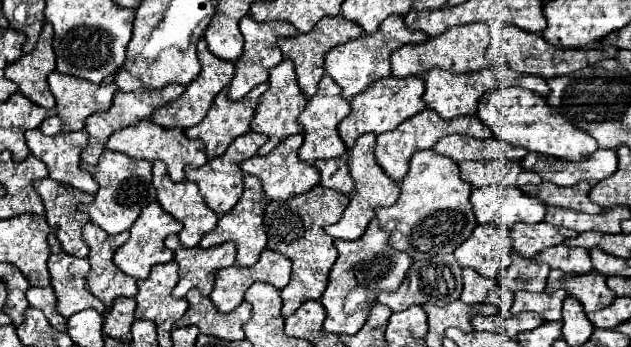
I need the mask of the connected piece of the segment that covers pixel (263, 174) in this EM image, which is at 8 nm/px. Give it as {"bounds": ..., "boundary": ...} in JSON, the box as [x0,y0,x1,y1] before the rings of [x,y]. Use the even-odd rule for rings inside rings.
{"bounds":[240,134,318,200],"boundary":[[[302,134],[288,136],[286,140],[282,140],[282,144],[278,144],[278,148],[274,148],[274,152],[266,154],[266,156],[252,156],[246,162],[242,162],[240,168],[242,168],[242,172],[260,178],[268,200],[290,200],[298,194],[312,190],[318,184],[318,170],[312,164],[302,162],[298,158],[298,148],[302,146],[302,142],[304,142]]]}

